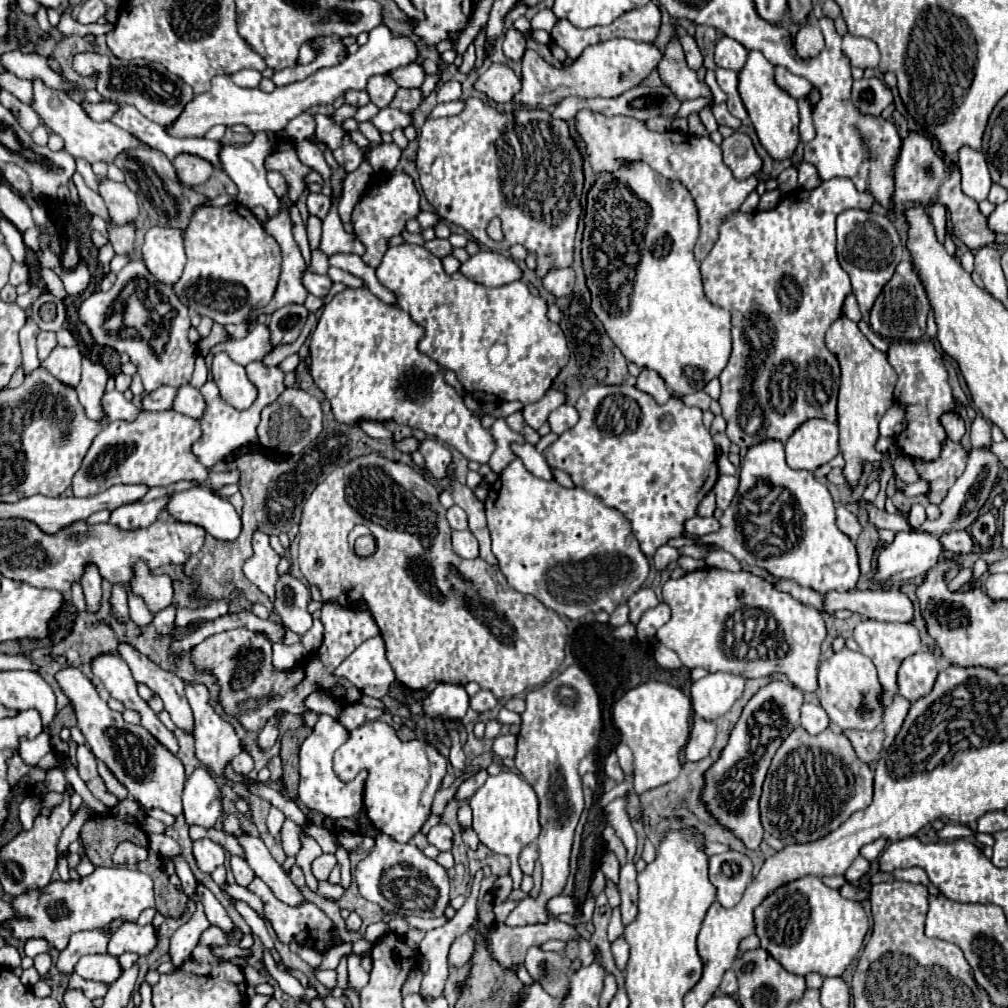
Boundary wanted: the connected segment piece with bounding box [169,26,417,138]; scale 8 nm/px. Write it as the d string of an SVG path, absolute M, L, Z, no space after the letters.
M377 26L369 32L369 42L361 46L355 54L349 54L341 64L321 68L303 82L295 82L283 88L275 88L271 94L265 94L257 88L239 88L231 82L229 76L215 76L211 80L211 90L207 94L197 94L193 102L189 102L183 110L183 114L175 120L175 124L169 128L171 136L177 138L191 138L191 136L205 136L205 132L215 126L233 126L233 124L245 124L251 128L251 132L259 130L283 130L290 120L299 116L301 112L309 110L311 106L331 104L335 98L343 96L347 90L363 90L369 76L373 74L389 74L391 70L399 66L407 66L417 58L415 42L405 36L391 36L391 32L385 26Z

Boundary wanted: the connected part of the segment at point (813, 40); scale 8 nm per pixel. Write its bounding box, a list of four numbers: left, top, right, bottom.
[795,24,824,58]

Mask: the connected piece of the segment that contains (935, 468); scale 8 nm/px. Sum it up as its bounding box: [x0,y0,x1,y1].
[915,438,967,504]

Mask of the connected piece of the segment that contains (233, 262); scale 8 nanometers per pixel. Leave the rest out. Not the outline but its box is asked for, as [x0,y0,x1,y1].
[173,202,281,324]

